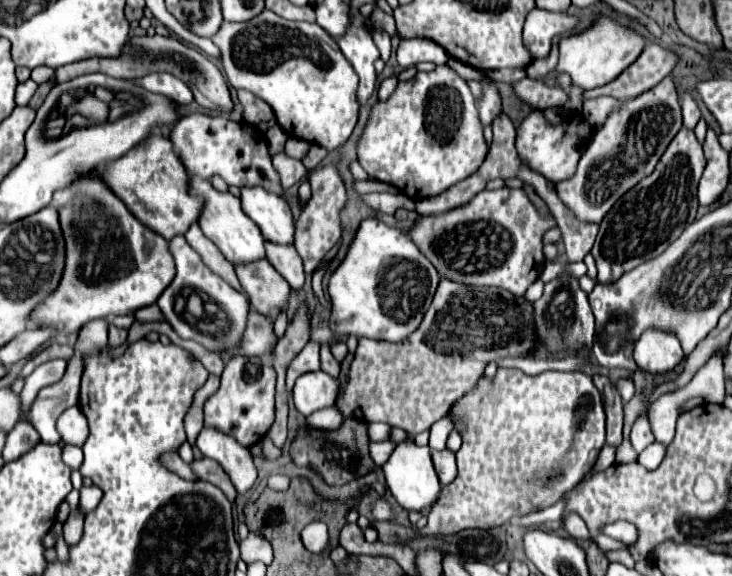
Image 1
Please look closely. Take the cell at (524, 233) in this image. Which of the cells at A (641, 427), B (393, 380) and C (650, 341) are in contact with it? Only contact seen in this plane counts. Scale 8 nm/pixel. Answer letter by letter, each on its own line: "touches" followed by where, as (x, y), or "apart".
A: apart
B: touches (482, 286)
C: apart

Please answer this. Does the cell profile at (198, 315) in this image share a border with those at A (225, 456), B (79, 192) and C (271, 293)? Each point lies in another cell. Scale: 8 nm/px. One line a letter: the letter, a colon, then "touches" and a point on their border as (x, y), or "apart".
A: apart
B: touches (175, 268)
C: touches (249, 300)

